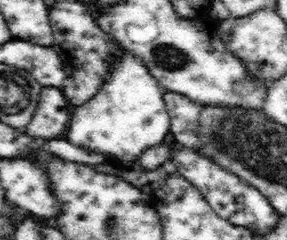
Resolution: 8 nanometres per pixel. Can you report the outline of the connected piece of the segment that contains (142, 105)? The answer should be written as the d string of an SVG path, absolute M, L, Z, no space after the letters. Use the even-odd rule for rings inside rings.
M119 47L119 50L121 50L119 55L111 56L109 73L107 77L102 77L94 97L85 105L75 107L75 111L71 114L68 131L63 137L73 145L99 150L103 155L114 157L119 161L135 161L140 159L143 150L153 145L162 145L170 138L170 117L165 108L164 99L167 89L153 77L141 59L130 51L125 51L123 47Z

